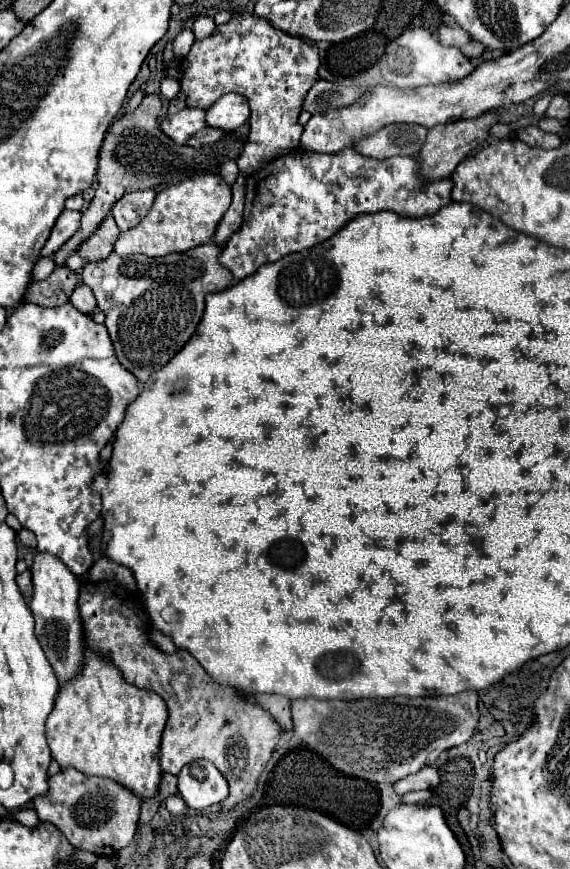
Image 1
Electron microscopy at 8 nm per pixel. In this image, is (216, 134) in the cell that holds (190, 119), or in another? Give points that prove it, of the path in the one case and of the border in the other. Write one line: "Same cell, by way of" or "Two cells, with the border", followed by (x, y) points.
Two cells, with the border (186, 146), (187, 141), (190, 141), (191, 137), (194, 137), (199, 131), (206, 129), (208, 126)

